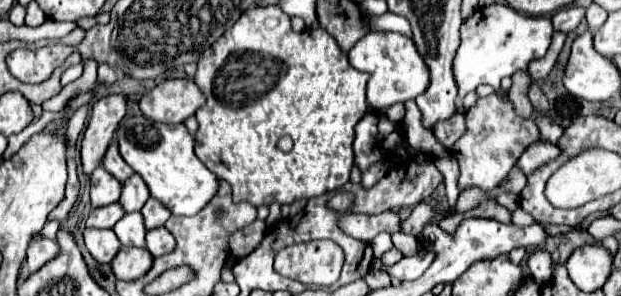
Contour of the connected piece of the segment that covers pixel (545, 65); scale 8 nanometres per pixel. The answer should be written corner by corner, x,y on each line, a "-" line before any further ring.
553,33
551,47
549,47
547,55
543,59
535,59
535,61
529,63
529,75
531,75
533,81
547,77
549,71
551,71
551,67
555,65
555,61
557,61
557,35
561,35
561,33

